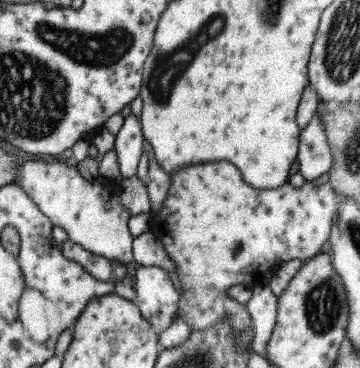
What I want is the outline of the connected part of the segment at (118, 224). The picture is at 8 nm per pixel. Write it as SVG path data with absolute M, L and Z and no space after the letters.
M28 160L19 167L16 184L18 184L39 207L39 210L49 217L54 226L61 227L67 233L68 240L81 245L89 253L110 259L112 263L128 264L133 259L132 235L128 230L128 220L131 213L122 205L118 193L119 184L105 183L101 178L97 181L86 181L80 175L75 163L44 162L43 160Z

